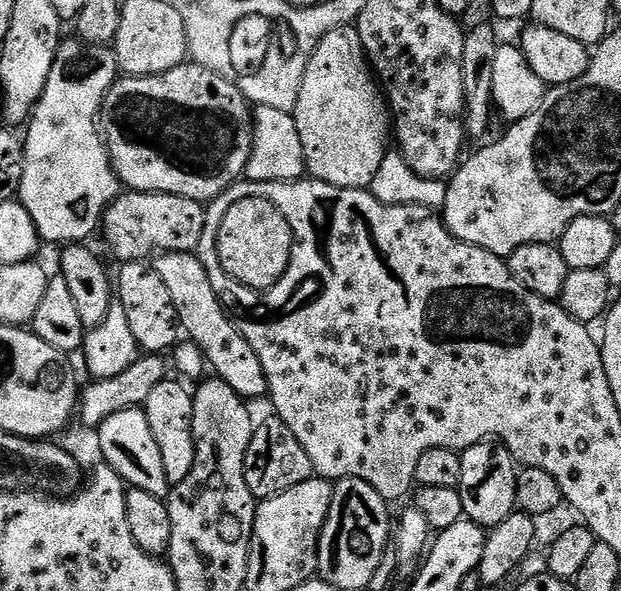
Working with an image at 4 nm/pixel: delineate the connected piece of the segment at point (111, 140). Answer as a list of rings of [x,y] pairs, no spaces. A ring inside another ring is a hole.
[[[195,62],[182,63],[174,70],[166,70],[157,76],[124,76],[117,79],[116,83],[110,86],[102,102],[98,123],[104,143],[108,145],[108,157],[112,160],[116,177],[120,179],[125,189],[133,192],[165,192],[182,198],[211,202],[244,176],[244,167],[252,149],[252,112],[248,101],[240,93],[236,84],[231,84],[226,78],[222,78],[222,74],[214,74],[214,70],[206,70]]]

